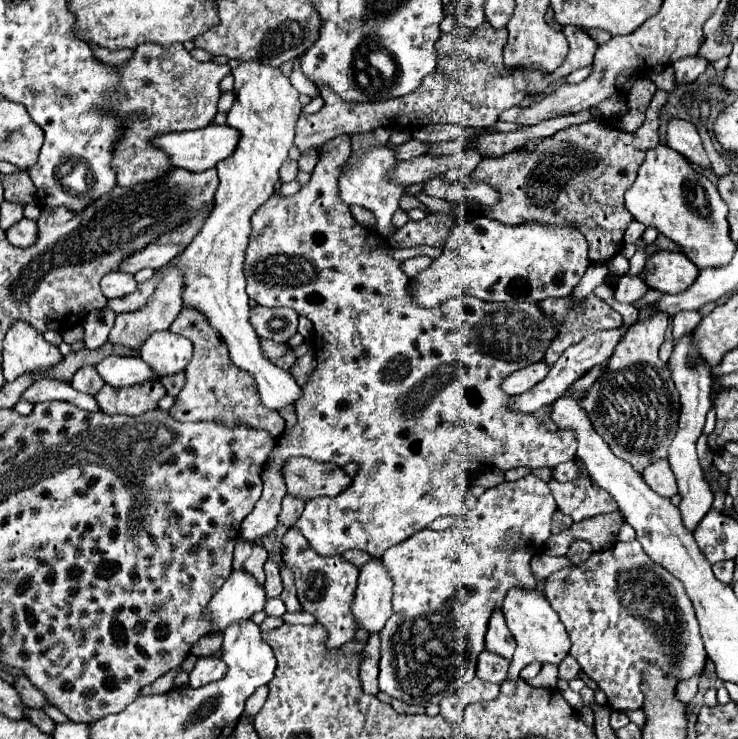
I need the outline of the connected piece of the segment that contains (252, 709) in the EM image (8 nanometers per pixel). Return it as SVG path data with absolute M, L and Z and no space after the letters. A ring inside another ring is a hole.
M260 686L260 688L246 700L246 712L248 712L250 716L256 716L256 714L260 712L260 708L264 706L266 696L268 696L268 688L266 688L266 686Z

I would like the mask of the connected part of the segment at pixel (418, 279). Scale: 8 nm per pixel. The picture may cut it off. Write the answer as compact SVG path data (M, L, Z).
M469 216L467 219L450 234L442 254L410 280L408 292L412 302L420 308L436 308L458 296L474 296L490 302L542 302L546 298L564 298L570 296L572 288L590 266L588 244L574 228L548 228L540 224L520 224L516 228L508 228L508 224L496 224L496 220L488 220L484 216Z

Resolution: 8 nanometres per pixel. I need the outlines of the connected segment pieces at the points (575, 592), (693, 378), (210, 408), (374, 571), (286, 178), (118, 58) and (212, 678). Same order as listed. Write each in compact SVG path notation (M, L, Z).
M636 540L616 544L616 548L594 552L580 566L570 566L554 572L546 580L548 602L558 612L560 622L572 640L570 654L578 660L580 668L598 684L606 694L612 710L638 710L642 708L644 694L640 692L642 670L658 666L660 670L680 676L682 680L700 674L706 666L708 654L700 640L700 626L686 596L684 586L668 570L658 570L658 564L640 548Z
M686 334L676 346L674 352L670 356L668 368L672 372L672 380L680 392L680 402L682 402L682 412L680 412L680 424L678 424L678 432L670 444L670 468L676 476L676 484L678 484L678 492L682 496L680 502L680 512L682 512L682 520L684 524L688 524L690 532L696 530L696 524L700 522L700 518L706 516L706 512L712 508L712 492L704 480L704 472L698 464L698 456L696 456L696 440L704 428L706 422L706 412L710 410L710 382L712 382L712 372L708 372L708 368L688 368L686 360L688 360L688 348L692 348L692 334Z
M184 308L180 316L170 326L172 332L188 338L194 344L192 360L186 368L186 384L182 392L176 396L176 404L170 408L170 416L178 422L196 422L196 420L220 420L224 424L244 422L252 428L268 430L272 436L280 436L284 432L284 418L278 412L272 412L260 404L256 396L256 384L252 384L252 376L248 372L236 368L232 360L228 360L228 346L220 340L220 334L206 324L204 316L192 308Z
M372 558L368 564L364 564L360 568L360 576L358 576L358 588L354 592L354 600L352 600L352 616L358 624L358 628L364 628L368 634L378 634L388 616L392 614L392 580L388 576L388 572L384 572L384 566L380 564L378 558Z
M286 160L280 168L280 182L292 182L296 180L296 174L298 174L298 162Z
M90 46L92 48L92 52L94 52L94 56L100 60L100 62L104 62L104 64L114 64L114 66L120 66L120 64L126 64L130 58L132 58L132 54L134 54L134 50L106 50L106 48L96 48L96 46Z
M212 656L198 658L194 670L190 672L188 686L190 688L200 688L204 684L216 682L216 680L220 680L224 676L224 672L226 672L226 664L220 658L212 658Z

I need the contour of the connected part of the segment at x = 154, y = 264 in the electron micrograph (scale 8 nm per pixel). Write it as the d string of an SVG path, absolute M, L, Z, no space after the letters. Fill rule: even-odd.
M150 244L148 248L132 254L130 258L124 260L124 266L120 266L120 272L136 274L142 268L162 268L166 266L172 258L176 258L184 248L180 244Z

